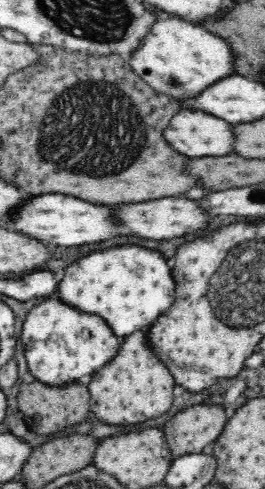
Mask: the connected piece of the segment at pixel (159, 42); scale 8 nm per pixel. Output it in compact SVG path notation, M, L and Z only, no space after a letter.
M170 16L159 18L149 27L127 62L141 80L176 100L193 97L221 77L233 75L233 52L225 40L201 25Z

